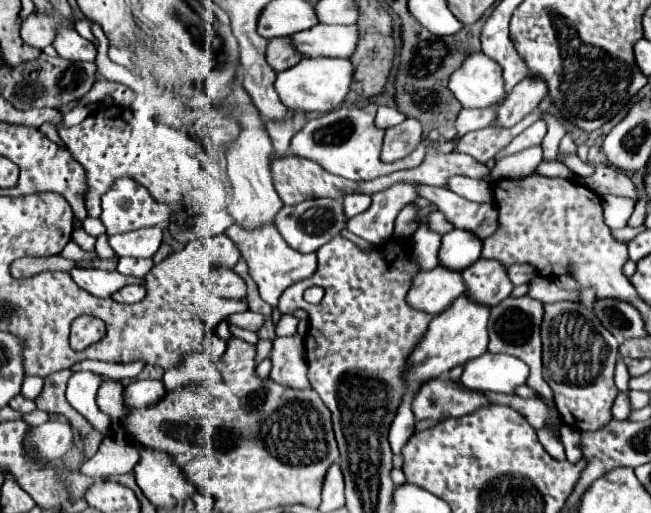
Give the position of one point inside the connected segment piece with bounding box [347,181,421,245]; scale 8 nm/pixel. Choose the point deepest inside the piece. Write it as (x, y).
(375, 225)

